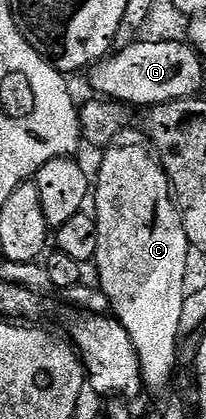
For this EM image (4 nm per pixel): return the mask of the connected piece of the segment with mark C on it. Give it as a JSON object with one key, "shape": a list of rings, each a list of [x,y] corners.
{"shape":[[[115,144],[110,147],[106,151],[107,154],[103,158],[103,163],[99,166],[99,178],[97,174],[97,181],[94,183],[93,186],[93,206],[95,202],[95,207],[93,207],[93,213],[95,216],[95,219],[97,220],[97,256],[95,257],[95,261],[93,263],[93,269],[96,270],[97,273],[99,273],[99,286],[101,289],[103,289],[103,294],[105,297],[107,297],[107,302],[109,305],[111,305],[110,313],[113,315],[113,317],[118,320],[122,326],[125,328],[125,332],[129,332],[129,340],[133,340],[133,348],[137,348],[137,356],[139,357],[139,363],[141,364],[141,372],[143,373],[143,384],[144,387],[148,391],[150,390],[163,390],[166,388],[167,385],[171,382],[171,377],[175,374],[175,365],[179,362],[179,340],[181,340],[181,333],[179,330],[179,325],[181,324],[181,312],[185,305],[185,300],[189,293],[189,286],[187,286],[187,254],[189,255],[189,243],[187,241],[187,237],[185,236],[185,228],[183,227],[183,218],[179,215],[179,207],[173,197],[173,191],[171,189],[171,181],[167,179],[167,173],[163,171],[162,166],[159,165],[158,157],[146,145],[143,146],[119,146],[120,144]]]}

